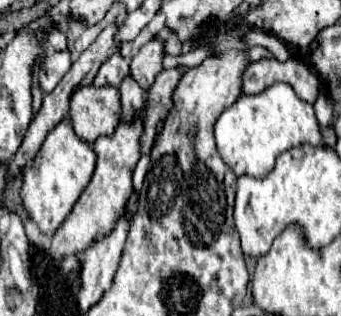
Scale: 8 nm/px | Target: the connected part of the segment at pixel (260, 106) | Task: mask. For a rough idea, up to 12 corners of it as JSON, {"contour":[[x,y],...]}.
{"contour":[[287,83],[241,95],[217,119],[221,159],[265,177],[281,153],[323,143]]}

